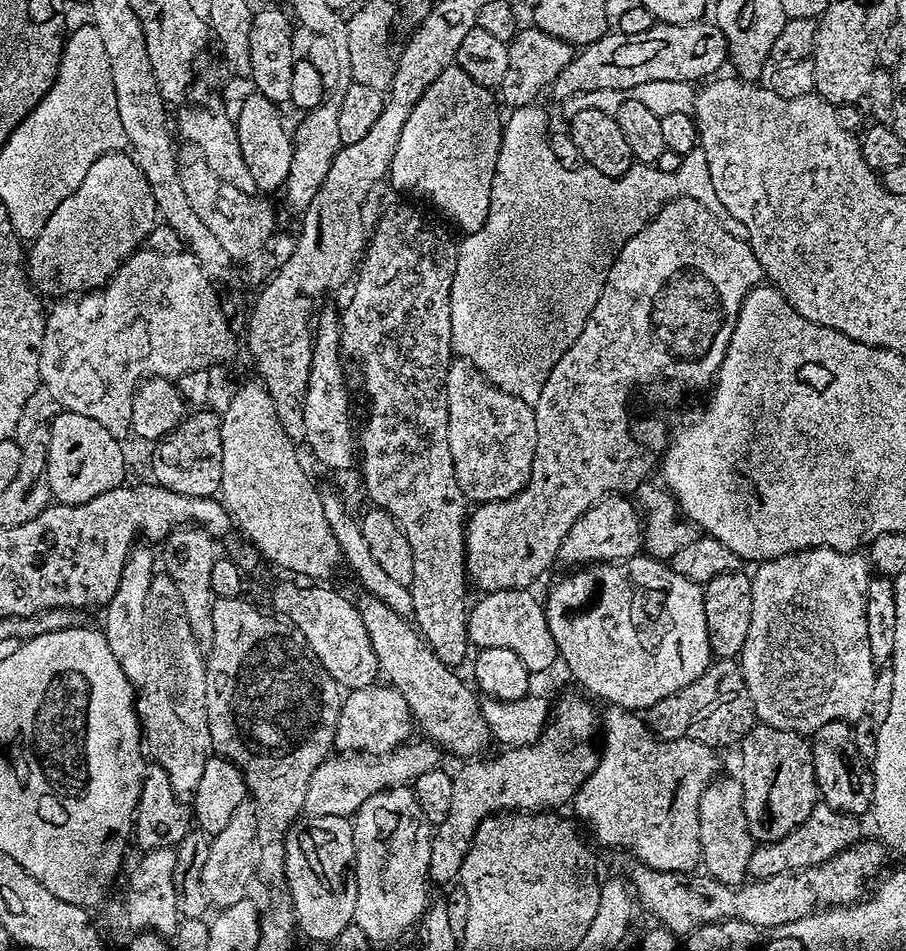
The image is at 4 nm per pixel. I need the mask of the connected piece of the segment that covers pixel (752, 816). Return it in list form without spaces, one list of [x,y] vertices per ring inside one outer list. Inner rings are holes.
[[[757,723],[744,735],[738,751],[738,779],[742,786],[742,802],[752,839],[761,845],[778,843],[798,826],[802,826],[818,803],[809,741],[796,732]]]

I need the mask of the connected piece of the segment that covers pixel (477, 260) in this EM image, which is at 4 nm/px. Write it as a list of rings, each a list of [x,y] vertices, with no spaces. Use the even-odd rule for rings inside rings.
[[[529,106],[526,108],[513,108],[510,115],[505,119],[500,133],[500,149],[498,150],[498,166],[494,170],[494,182],[490,190],[490,210],[486,222],[477,232],[467,233],[464,241],[458,244],[457,277],[454,278],[452,314],[453,314],[453,340],[451,351],[461,361],[467,362],[476,368],[489,382],[503,392],[517,396],[519,400],[525,400],[527,404],[535,405],[538,394],[542,394],[542,386],[550,374],[552,367],[566,354],[566,350],[582,334],[586,326],[589,314],[594,310],[594,302],[598,302],[600,292],[604,288],[604,280],[608,277],[608,267],[612,265],[613,259],[620,247],[634,234],[643,230],[652,217],[659,214],[661,208],[669,200],[677,200],[679,196],[688,196],[692,200],[698,200],[705,204],[718,218],[723,218],[722,223],[726,231],[739,240],[748,240],[748,227],[738,218],[728,215],[726,206],[714,194],[714,186],[710,182],[710,174],[706,169],[706,154],[695,150],[683,157],[683,164],[677,172],[663,172],[657,166],[649,166],[639,162],[633,163],[632,168],[625,176],[607,176],[598,170],[589,168],[564,168],[558,158],[554,158],[554,150],[550,139],[550,127],[548,128],[548,116],[540,109],[540,106]]]

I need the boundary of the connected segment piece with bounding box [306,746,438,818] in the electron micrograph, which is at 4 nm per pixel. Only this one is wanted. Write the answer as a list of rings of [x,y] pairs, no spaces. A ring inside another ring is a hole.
[[[427,747],[420,748],[417,752],[410,753],[405,760],[396,760],[393,764],[384,764],[388,762],[381,762],[363,754],[336,754],[331,758],[325,758],[314,770],[308,783],[307,811],[317,816],[355,817],[357,810],[368,798],[395,785],[399,781],[396,780],[399,776],[408,775],[409,778],[415,778],[422,772],[435,769],[438,764],[437,749]]]

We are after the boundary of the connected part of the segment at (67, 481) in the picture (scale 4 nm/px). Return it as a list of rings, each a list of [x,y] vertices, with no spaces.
[[[61,410],[50,425],[50,446],[48,447],[48,481],[52,491],[52,500],[58,504],[85,504],[100,494],[106,494],[111,488],[121,487],[124,480],[124,452],[120,449],[121,441],[98,426],[94,418]]]

